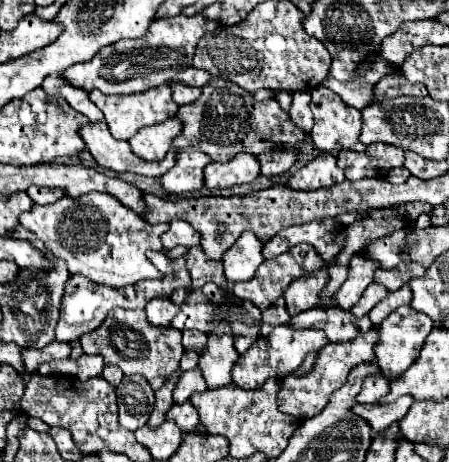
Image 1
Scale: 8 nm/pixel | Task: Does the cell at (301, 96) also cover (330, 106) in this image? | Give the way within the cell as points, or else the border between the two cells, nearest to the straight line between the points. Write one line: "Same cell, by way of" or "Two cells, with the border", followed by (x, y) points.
Two cells, with the border (309, 134), (314, 124), (313, 113), (312, 110), (309, 108), (309, 104), (311, 101), (311, 92)

